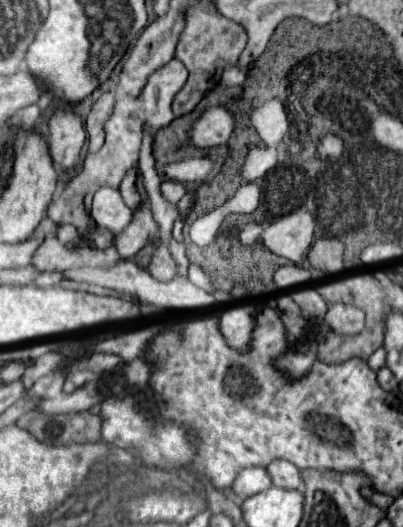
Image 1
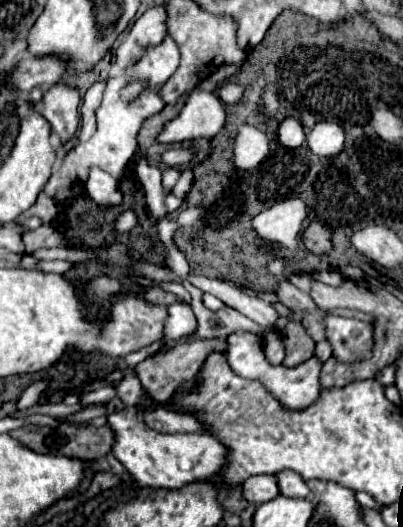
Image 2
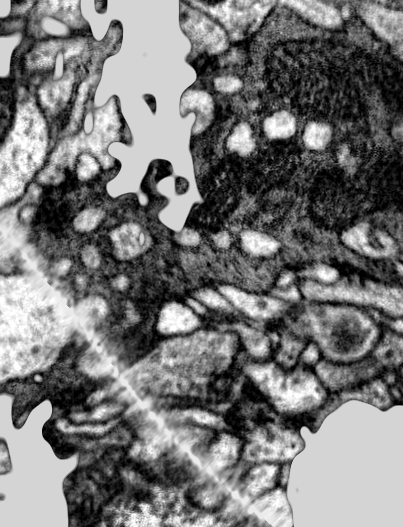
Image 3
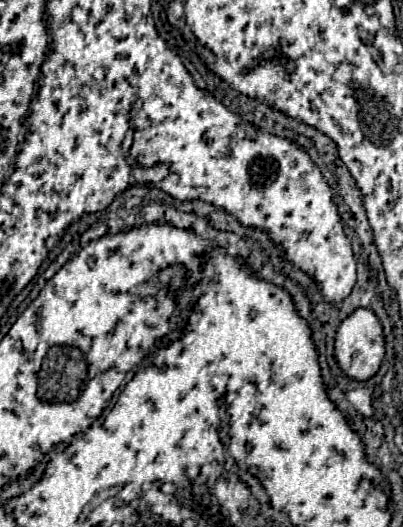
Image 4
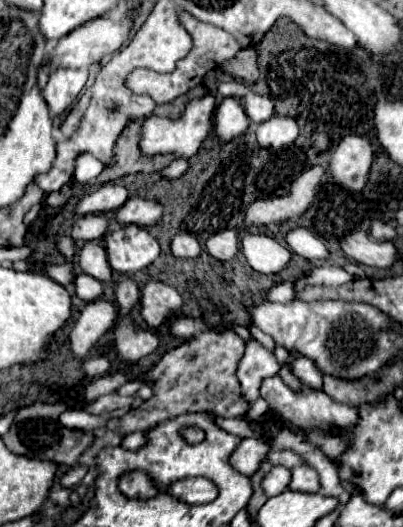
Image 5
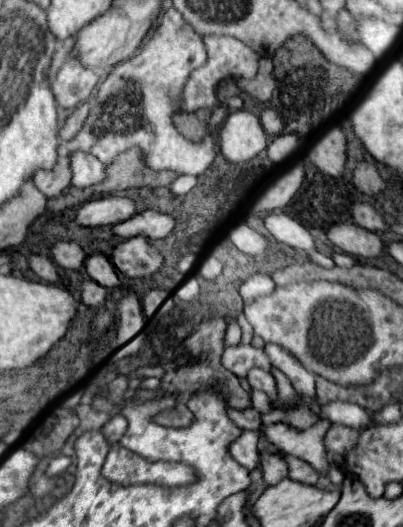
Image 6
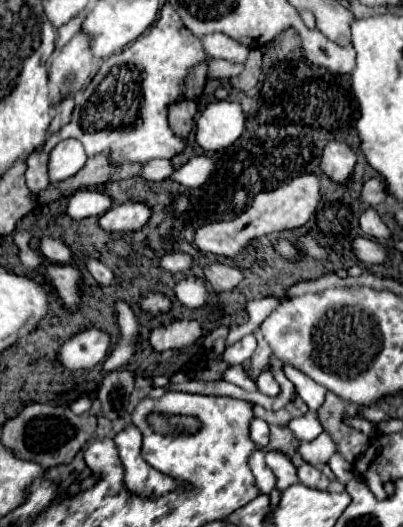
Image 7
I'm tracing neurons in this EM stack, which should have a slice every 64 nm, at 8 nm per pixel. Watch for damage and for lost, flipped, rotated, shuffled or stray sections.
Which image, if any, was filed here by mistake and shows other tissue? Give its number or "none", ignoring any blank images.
4

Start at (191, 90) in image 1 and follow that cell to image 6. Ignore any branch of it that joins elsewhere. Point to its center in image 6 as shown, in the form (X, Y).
(226, 55)

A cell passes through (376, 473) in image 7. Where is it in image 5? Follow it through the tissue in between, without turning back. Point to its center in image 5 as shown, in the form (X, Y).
(385, 451)

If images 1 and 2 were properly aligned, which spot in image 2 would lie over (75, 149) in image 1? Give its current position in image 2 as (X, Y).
(73, 136)

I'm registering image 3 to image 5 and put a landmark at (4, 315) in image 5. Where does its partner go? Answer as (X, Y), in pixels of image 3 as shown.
(10, 321)

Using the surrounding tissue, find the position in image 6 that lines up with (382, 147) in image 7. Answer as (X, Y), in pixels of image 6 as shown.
(365, 132)

